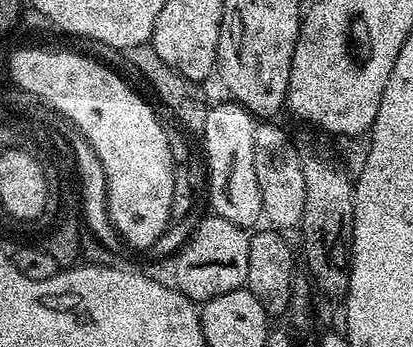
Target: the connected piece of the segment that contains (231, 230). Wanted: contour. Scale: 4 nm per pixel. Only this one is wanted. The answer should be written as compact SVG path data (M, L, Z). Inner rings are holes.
M216 214L208 215L196 221L193 233L175 256L175 287L194 302L204 302L219 294L227 294L227 290L246 287L247 262L251 259L250 233L235 226L235 222L227 222L227 218Z

